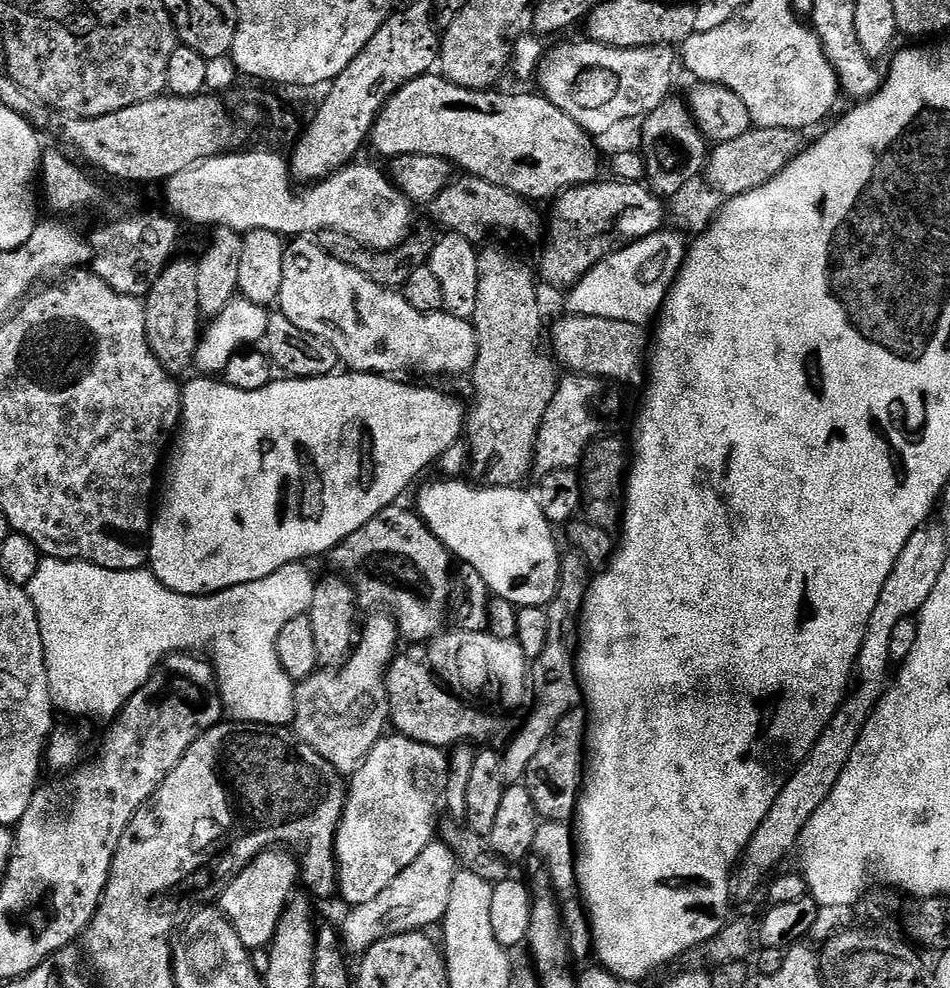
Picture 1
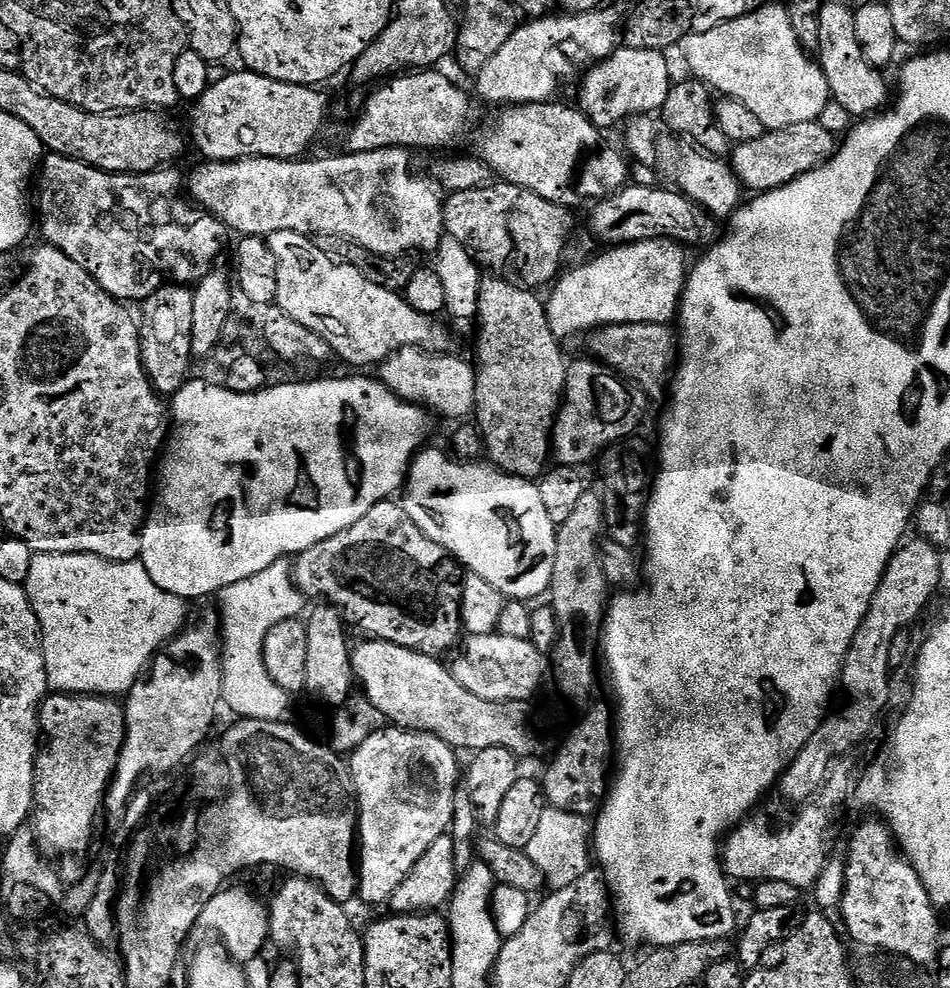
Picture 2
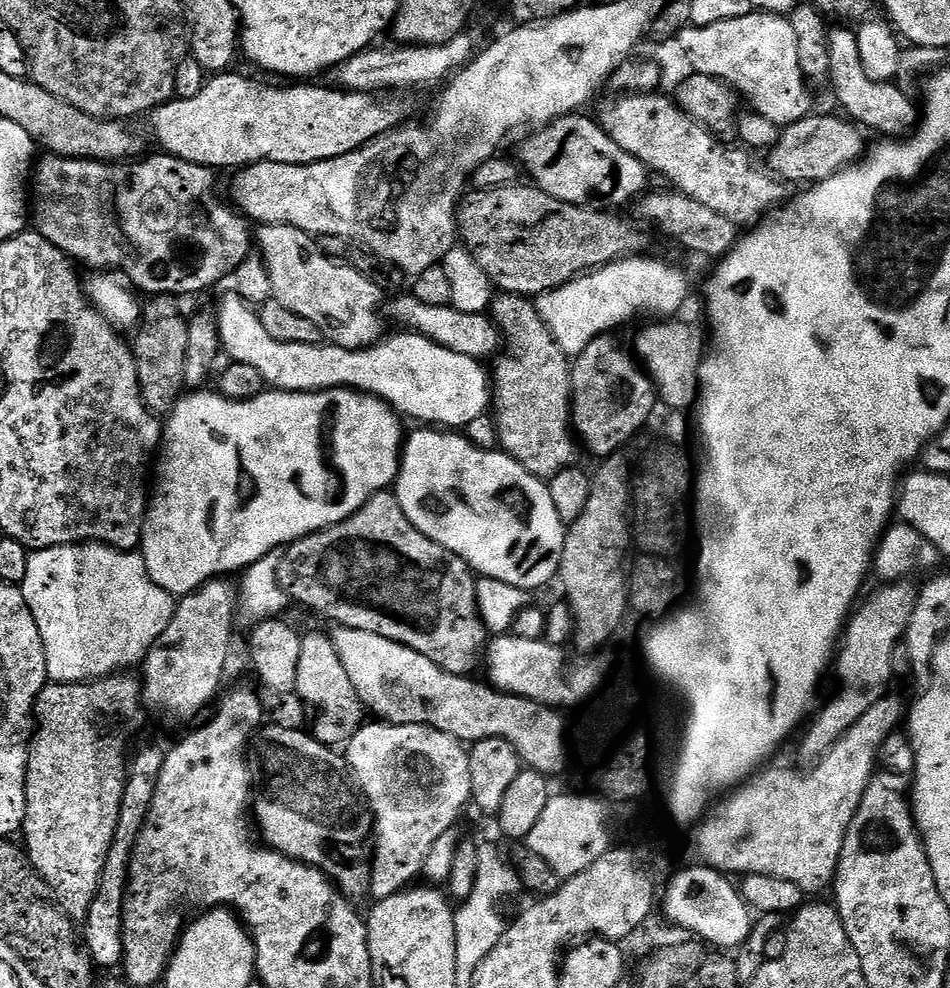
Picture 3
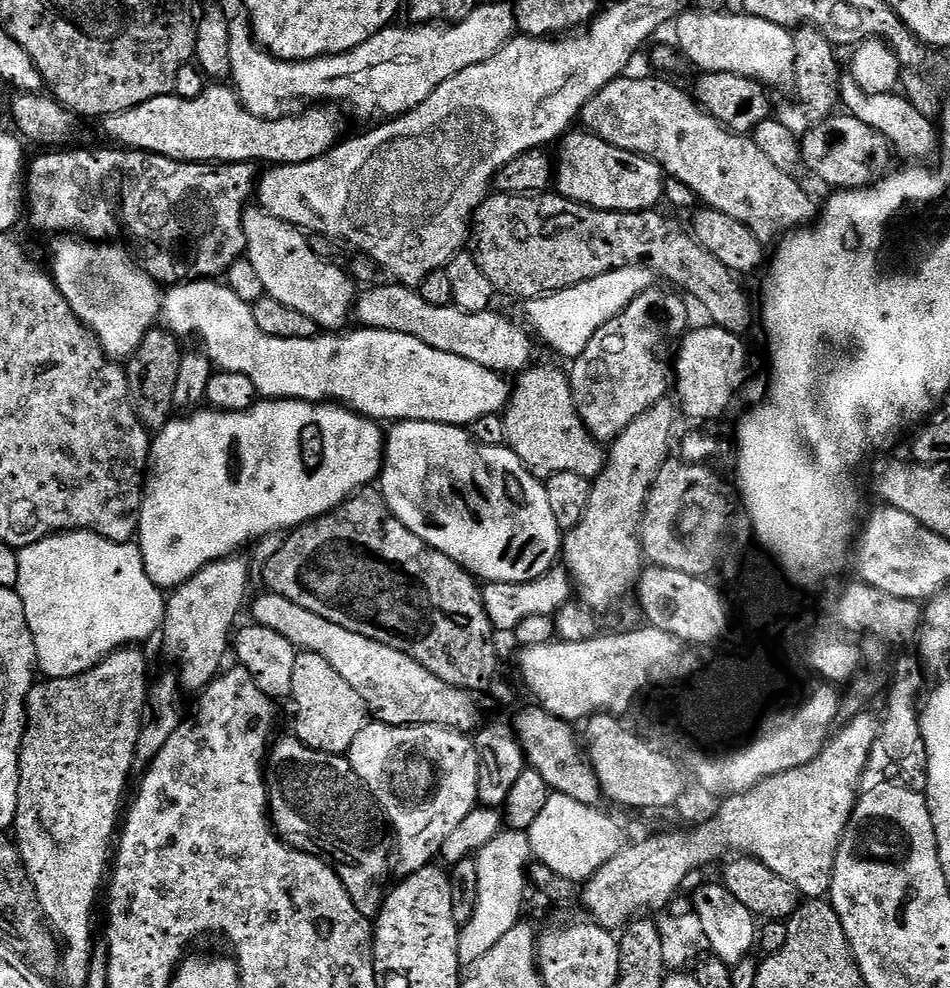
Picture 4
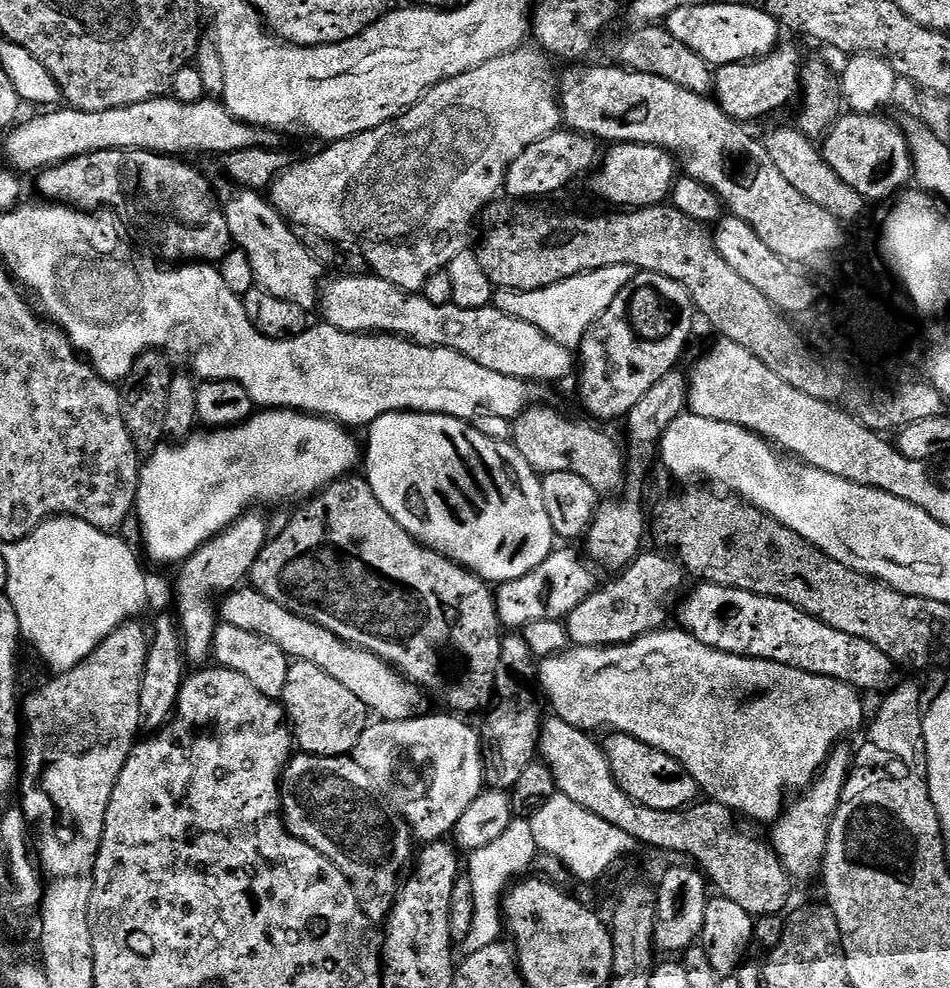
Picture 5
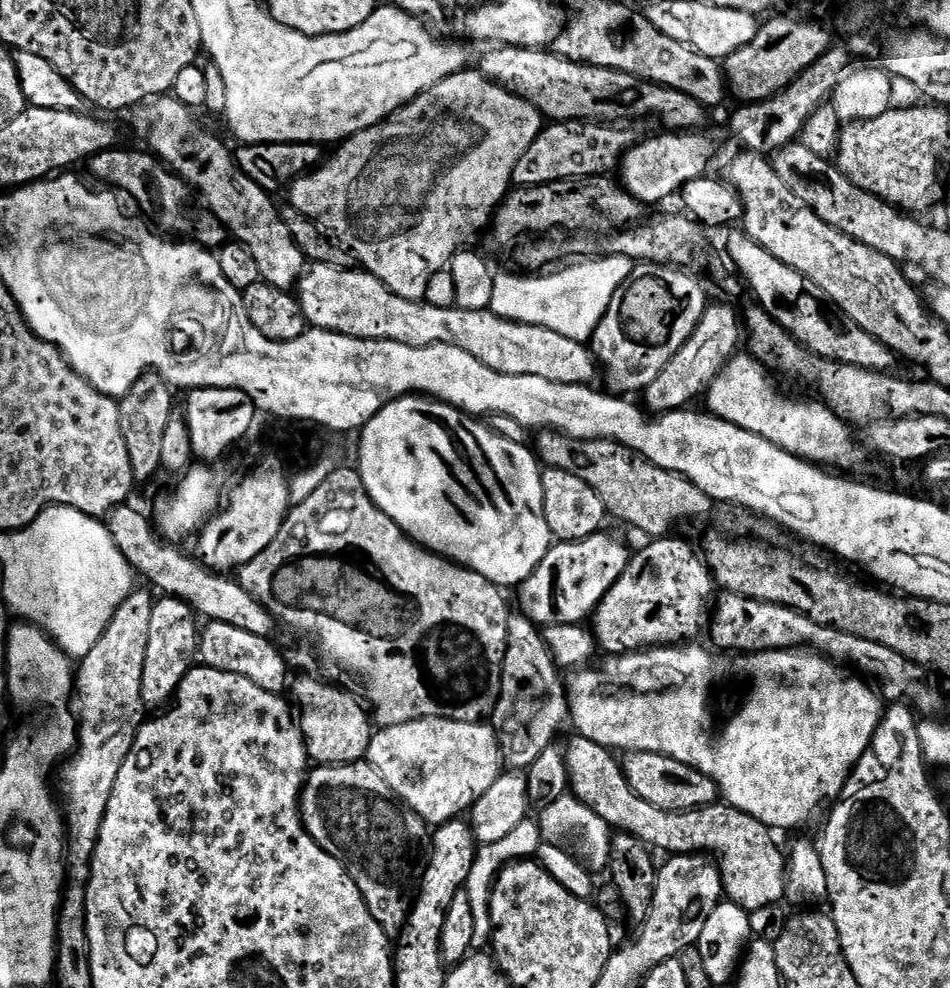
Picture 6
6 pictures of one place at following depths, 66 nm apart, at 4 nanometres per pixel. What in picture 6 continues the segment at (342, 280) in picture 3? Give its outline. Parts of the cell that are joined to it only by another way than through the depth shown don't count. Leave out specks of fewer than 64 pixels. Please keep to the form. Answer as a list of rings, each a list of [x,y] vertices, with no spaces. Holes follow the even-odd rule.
[[[171,95],[158,96],[155,100],[149,100],[137,107],[131,113],[132,128],[145,140],[147,151],[155,156],[161,164],[172,169],[176,175],[181,176],[188,185],[198,193],[199,199],[206,205],[208,211],[214,213],[224,227],[225,233],[235,243],[246,246],[250,254],[254,254],[254,260],[258,262],[260,279],[263,283],[292,290],[299,285],[300,277],[306,271],[306,258],[302,250],[294,242],[290,230],[286,230],[286,224],[281,209],[276,209],[273,197],[258,182],[254,182],[240,167],[236,165],[236,157],[233,149],[227,148],[212,132],[207,132],[196,121],[197,113],[188,108],[182,102],[178,102]]]

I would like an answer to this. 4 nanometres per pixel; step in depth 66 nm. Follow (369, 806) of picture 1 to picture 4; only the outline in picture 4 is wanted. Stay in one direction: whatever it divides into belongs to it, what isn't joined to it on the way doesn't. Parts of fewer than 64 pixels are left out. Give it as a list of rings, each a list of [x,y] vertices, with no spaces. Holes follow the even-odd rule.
[[[370,722],[358,738],[354,738],[346,755],[354,774],[363,778],[390,825],[394,837],[394,868],[401,877],[433,863],[443,853],[446,838],[450,838],[454,829],[466,822],[466,814],[478,806],[478,754],[471,735],[437,724],[411,724],[408,728],[399,728]]]

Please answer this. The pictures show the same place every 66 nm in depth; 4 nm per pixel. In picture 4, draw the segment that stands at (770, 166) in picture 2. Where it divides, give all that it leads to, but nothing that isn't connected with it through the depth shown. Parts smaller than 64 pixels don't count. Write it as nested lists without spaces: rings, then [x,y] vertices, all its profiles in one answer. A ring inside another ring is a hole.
[[[833,114],[826,120],[813,123],[811,127],[800,140],[800,158],[803,167],[808,167],[832,190],[870,188],[876,181],[884,179],[893,167],[892,145],[878,130],[872,130],[866,122],[858,122],[858,118]]]

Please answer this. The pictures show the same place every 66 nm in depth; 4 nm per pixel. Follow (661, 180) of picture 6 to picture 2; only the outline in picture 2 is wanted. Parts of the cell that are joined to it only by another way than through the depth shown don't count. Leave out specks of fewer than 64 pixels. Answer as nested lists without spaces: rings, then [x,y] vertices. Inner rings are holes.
[[[556,103],[513,104],[497,111],[500,113],[484,132],[484,152],[482,151],[482,158],[491,166],[493,173],[503,183],[522,186],[522,190],[530,190],[546,202],[563,204],[569,210],[575,209],[575,204],[580,204],[583,200],[605,200],[607,196],[622,191],[630,180],[630,164],[625,153],[619,147],[611,148],[600,137],[603,136],[601,129],[579,107],[572,105],[571,108],[568,104]]]

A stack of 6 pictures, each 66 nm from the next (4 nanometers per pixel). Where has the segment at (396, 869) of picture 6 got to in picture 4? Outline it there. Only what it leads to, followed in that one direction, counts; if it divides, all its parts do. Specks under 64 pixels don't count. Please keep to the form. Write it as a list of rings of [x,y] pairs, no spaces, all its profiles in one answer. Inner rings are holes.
[[[292,734],[279,740],[266,757],[268,810],[276,835],[292,848],[325,860],[346,886],[358,914],[375,921],[384,905],[388,875],[394,872],[394,840],[384,813],[363,778],[354,774],[347,755],[319,752]]]

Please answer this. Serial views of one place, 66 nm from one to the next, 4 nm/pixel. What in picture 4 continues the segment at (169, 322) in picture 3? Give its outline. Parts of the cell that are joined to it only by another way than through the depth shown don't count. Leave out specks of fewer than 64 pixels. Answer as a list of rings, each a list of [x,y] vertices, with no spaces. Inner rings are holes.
[[[163,327],[149,330],[146,338],[126,361],[128,374],[128,398],[132,409],[145,428],[159,430],[166,427],[174,416],[174,385],[178,383],[178,366],[182,355],[181,341]]]

